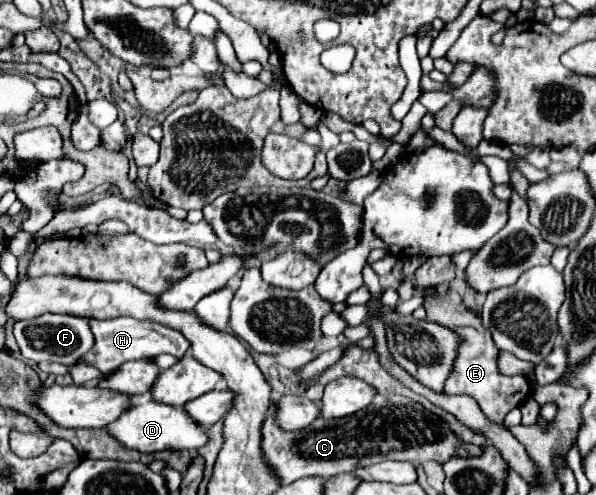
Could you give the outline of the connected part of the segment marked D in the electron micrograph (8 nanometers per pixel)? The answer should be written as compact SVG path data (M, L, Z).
M144 401L130 407L126 413L122 413L118 421L108 425L108 433L120 445L128 449L138 449L144 453L154 453L154 451L164 451L164 449L170 449L170 451L186 449L192 453L208 443L208 431L202 425L198 425L198 421L194 421L184 409L156 403L156 401Z

